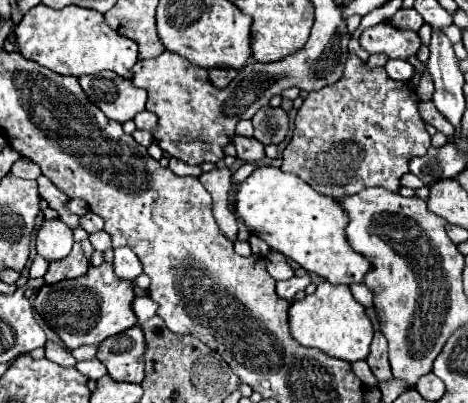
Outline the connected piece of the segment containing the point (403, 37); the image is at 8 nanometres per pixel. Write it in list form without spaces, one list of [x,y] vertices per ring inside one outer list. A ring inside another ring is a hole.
[[[388,23],[370,27],[360,37],[368,53],[386,53],[390,59],[404,59],[416,55],[422,42],[417,32],[396,29]]]

